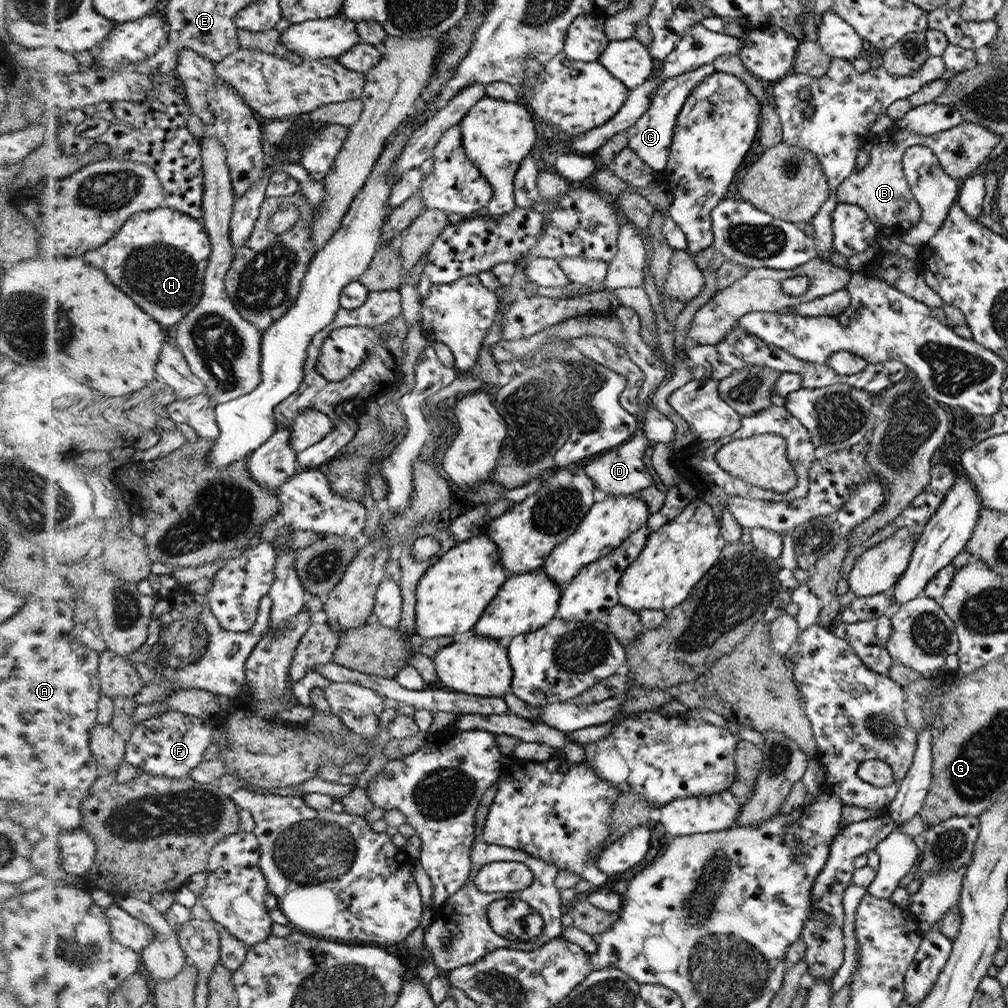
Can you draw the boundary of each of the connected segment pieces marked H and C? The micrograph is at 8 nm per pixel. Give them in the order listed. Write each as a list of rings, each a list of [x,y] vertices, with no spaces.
[[[164,205],[130,217],[114,240],[86,254],[86,258],[106,270],[126,294],[142,302],[166,328],[182,322],[202,301],[213,252],[213,239],[202,220]]]
[[[704,64],[692,72],[680,74],[680,76],[670,77],[664,79],[662,86],[654,92],[650,108],[644,112],[638,120],[627,130],[627,137],[629,146],[635,154],[644,162],[649,168],[660,176],[663,169],[667,166],[669,150],[671,149],[671,142],[673,139],[673,130],[677,116],[683,108],[686,98],[690,96],[690,92],[701,82],[703,78],[708,77],[715,72],[712,64]]]

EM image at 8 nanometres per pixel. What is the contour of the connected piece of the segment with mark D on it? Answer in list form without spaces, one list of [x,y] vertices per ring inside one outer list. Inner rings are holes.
[[[640,433],[630,437],[630,440],[623,442],[618,450],[608,450],[606,454],[598,455],[592,463],[586,463],[586,473],[592,477],[598,490],[602,490],[606,497],[613,494],[637,494],[640,490],[654,484],[654,478],[650,468],[646,466],[644,450],[648,448],[648,435]]]

